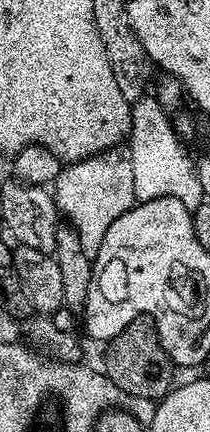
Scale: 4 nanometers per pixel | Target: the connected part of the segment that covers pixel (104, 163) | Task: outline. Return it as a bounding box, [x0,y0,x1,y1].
[53,147,137,258]

